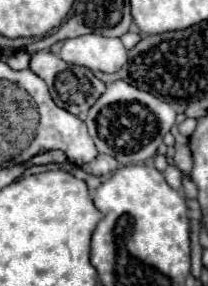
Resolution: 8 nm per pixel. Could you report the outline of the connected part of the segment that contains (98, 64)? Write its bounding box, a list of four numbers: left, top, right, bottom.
[60,34,128,72]

